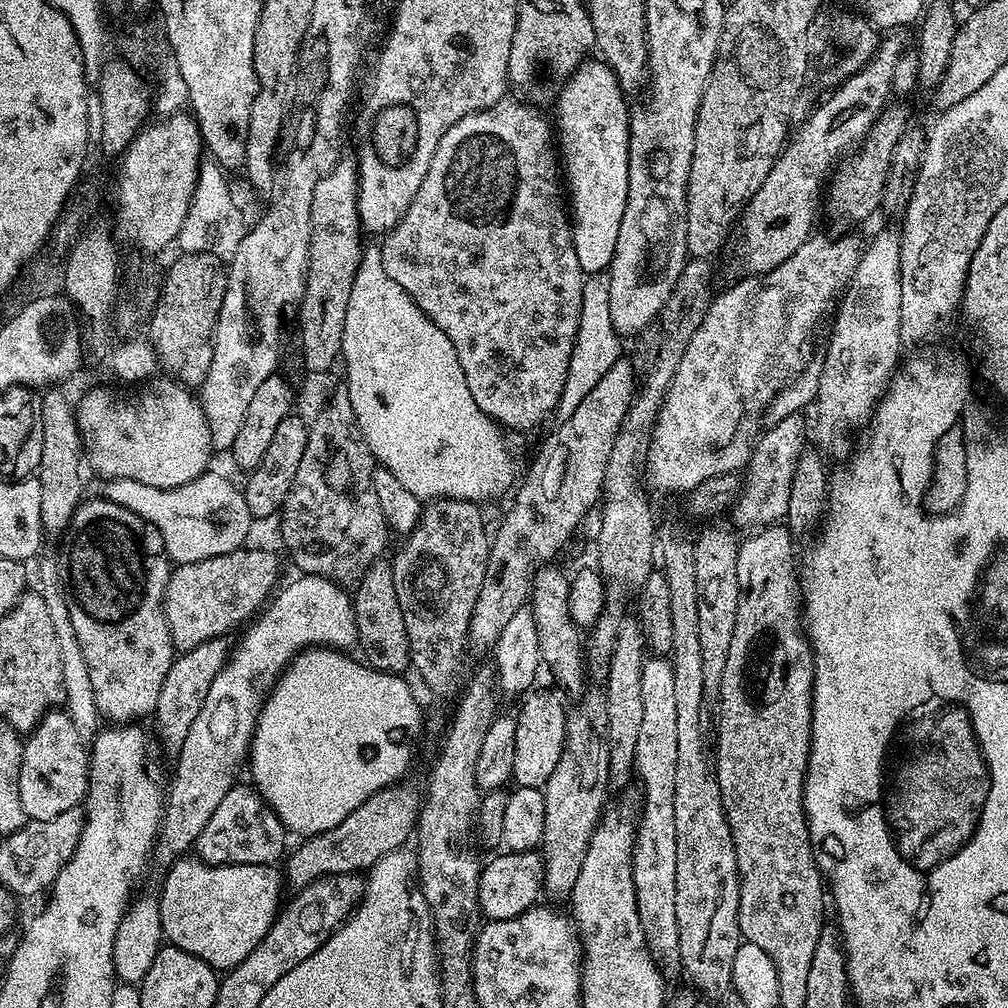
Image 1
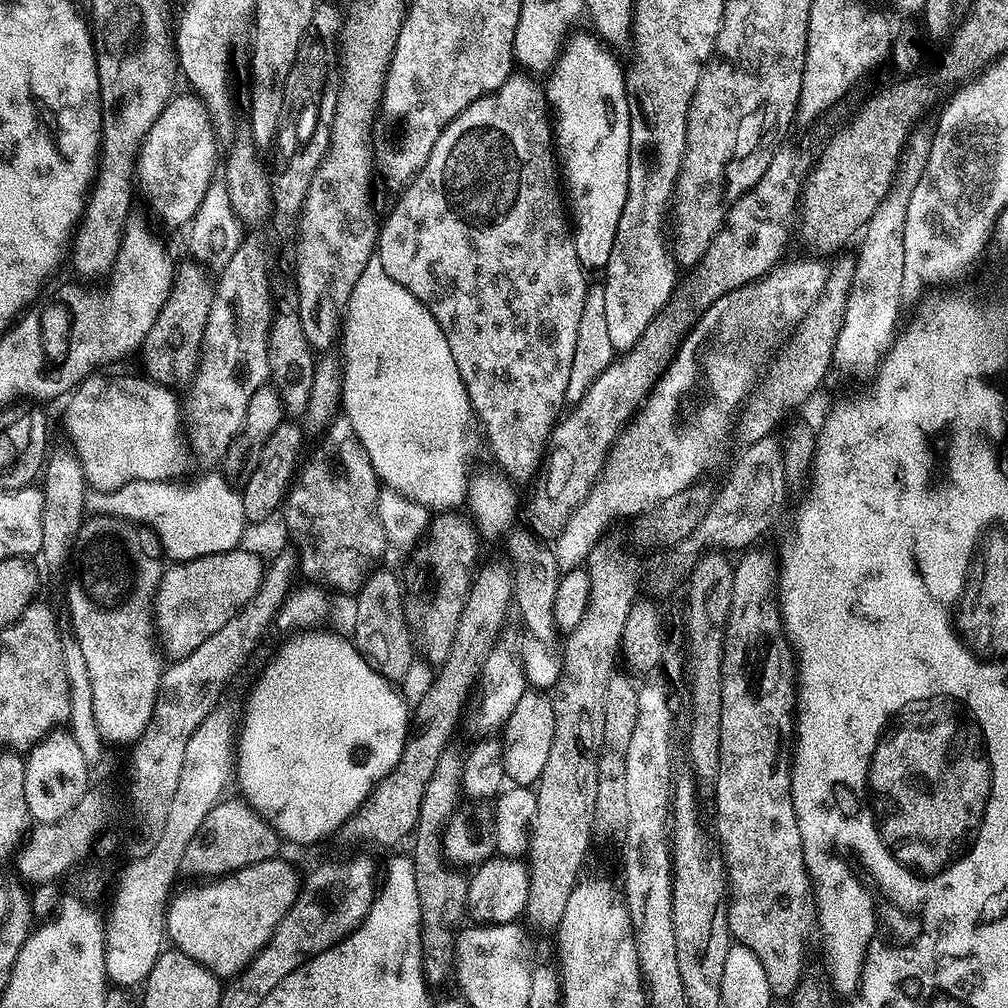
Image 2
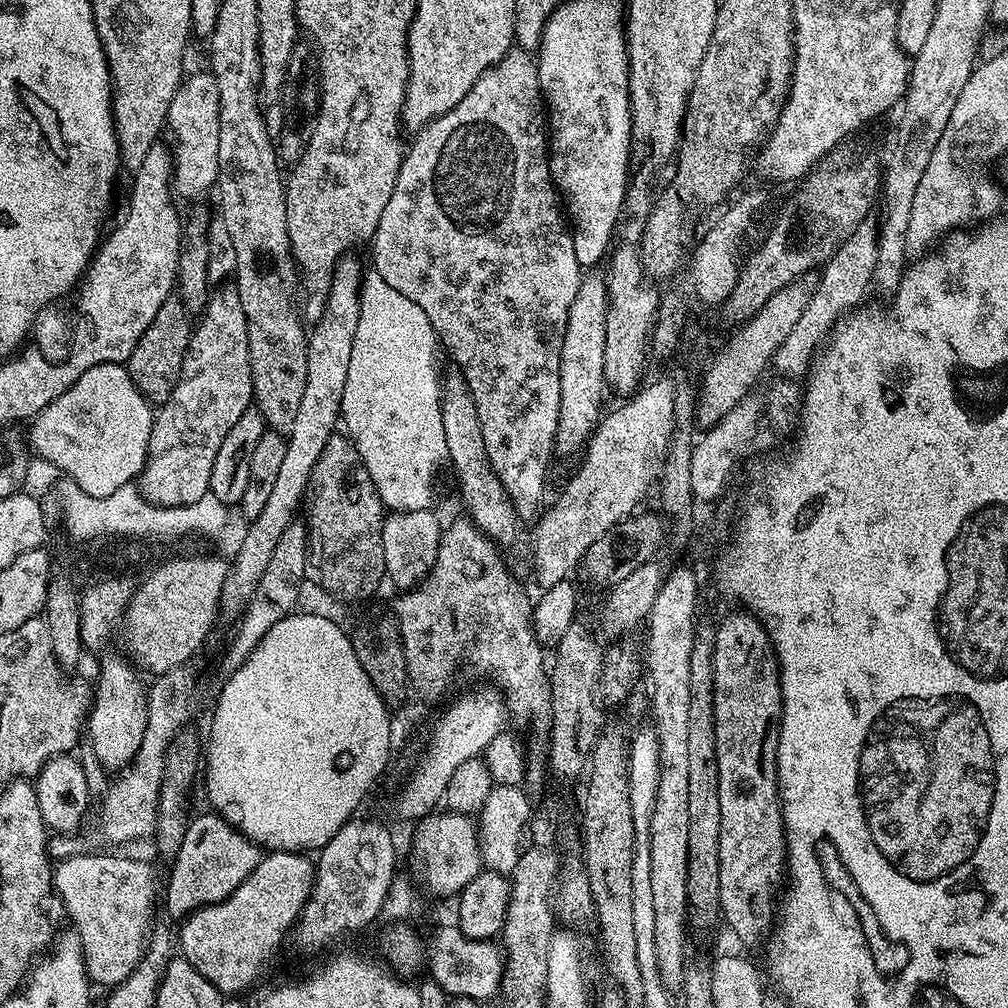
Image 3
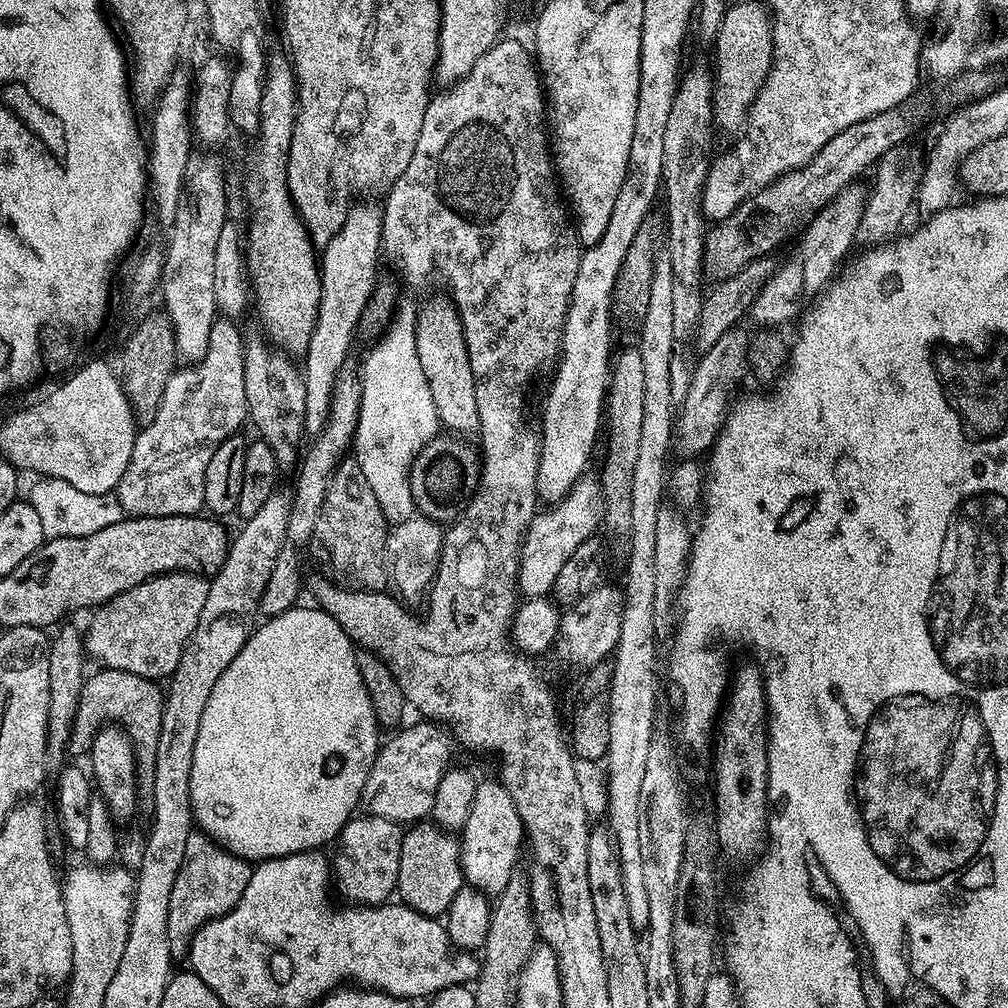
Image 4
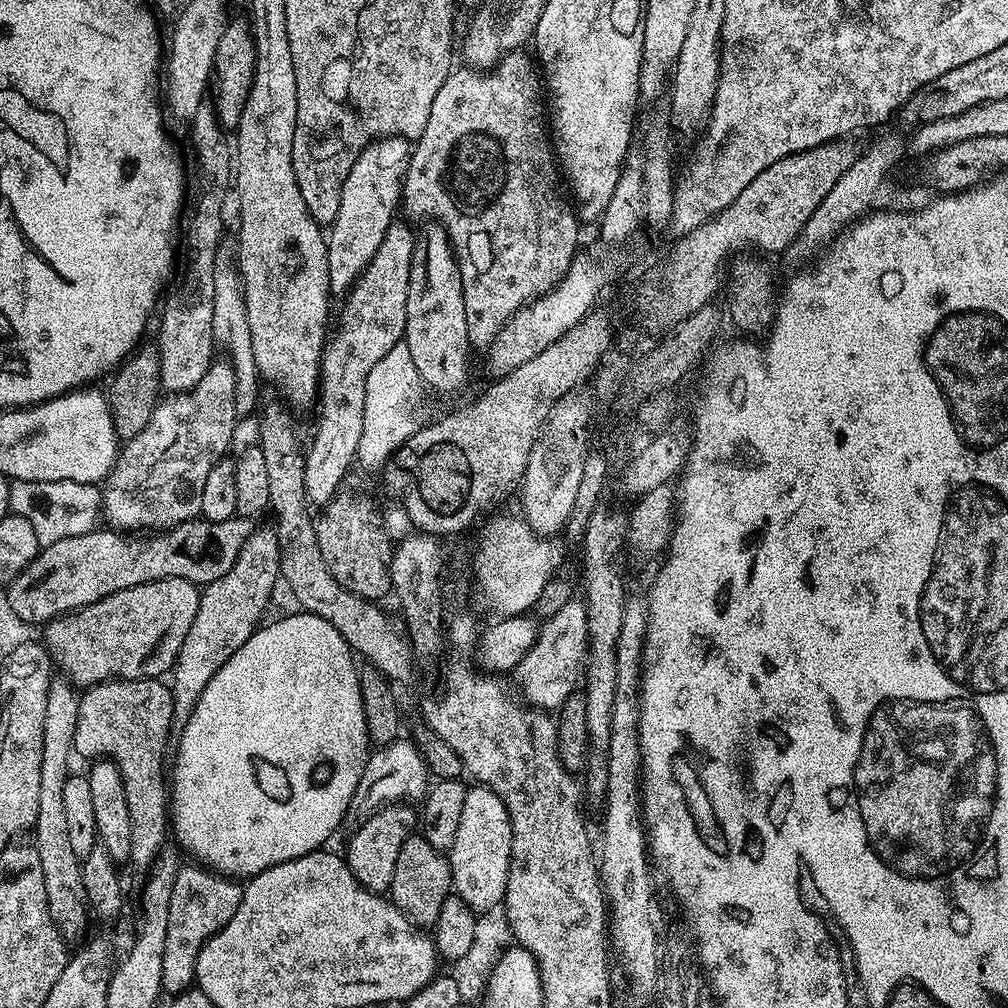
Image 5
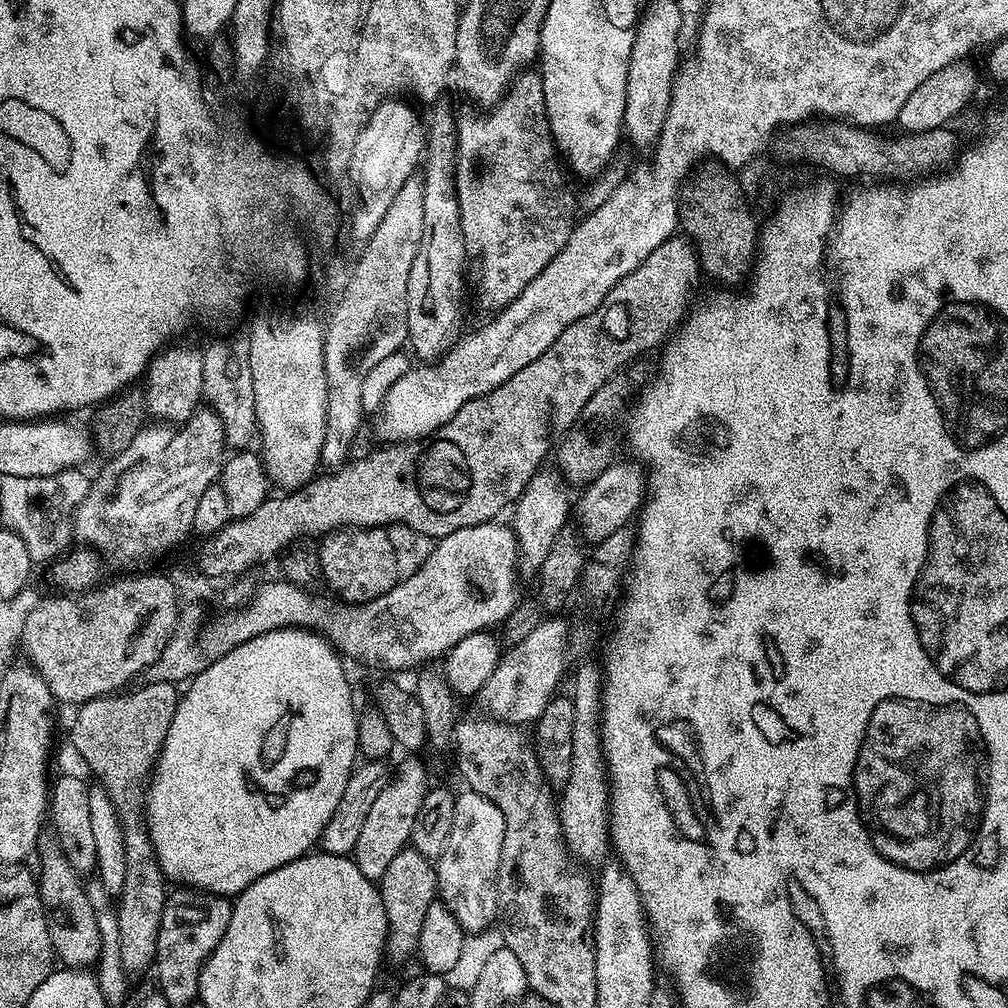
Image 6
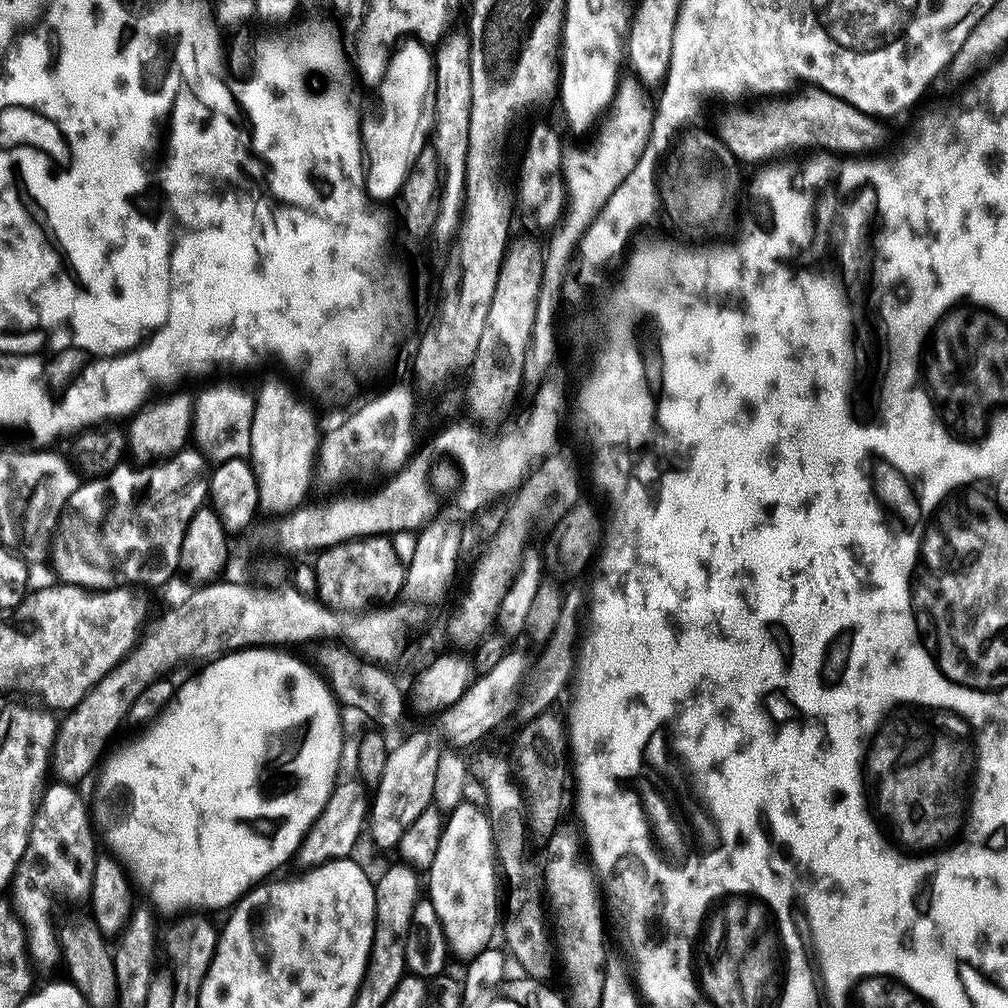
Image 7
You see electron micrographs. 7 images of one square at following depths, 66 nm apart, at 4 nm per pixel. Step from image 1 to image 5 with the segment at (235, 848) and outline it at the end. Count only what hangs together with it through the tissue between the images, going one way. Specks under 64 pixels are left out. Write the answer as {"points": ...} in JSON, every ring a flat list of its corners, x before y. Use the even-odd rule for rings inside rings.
{"points":[[196,862,180,867,174,878,174,894,170,894,170,910,166,917,166,946,162,949,162,989,165,993,185,992,193,987,196,963,202,946,234,918,242,906,244,884,239,879,221,876]]}

